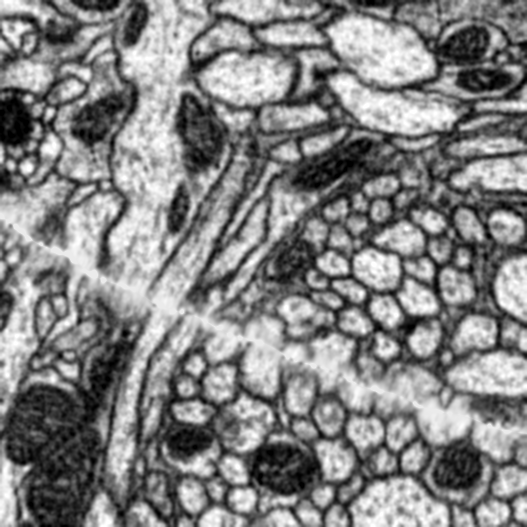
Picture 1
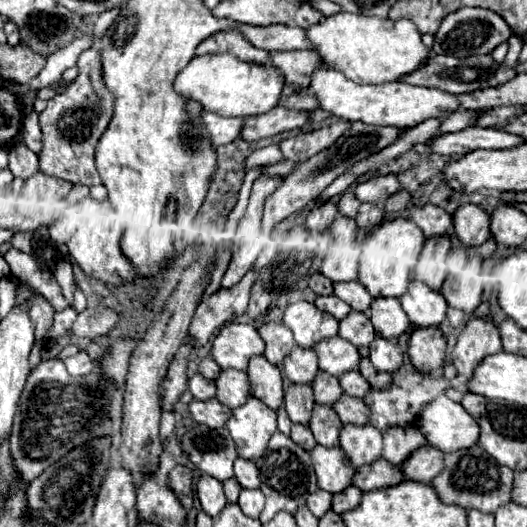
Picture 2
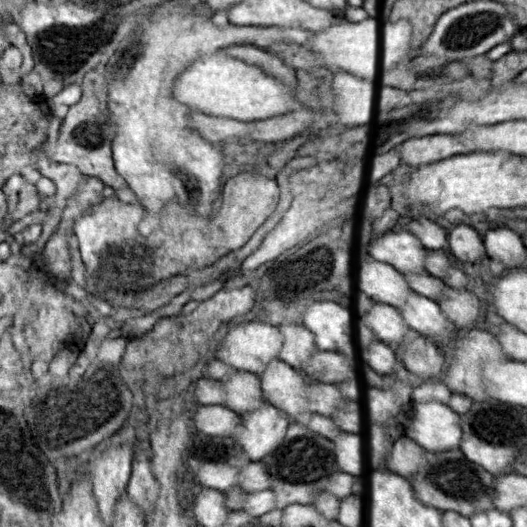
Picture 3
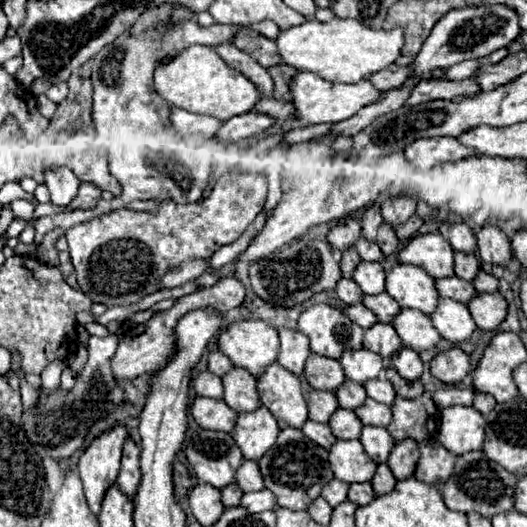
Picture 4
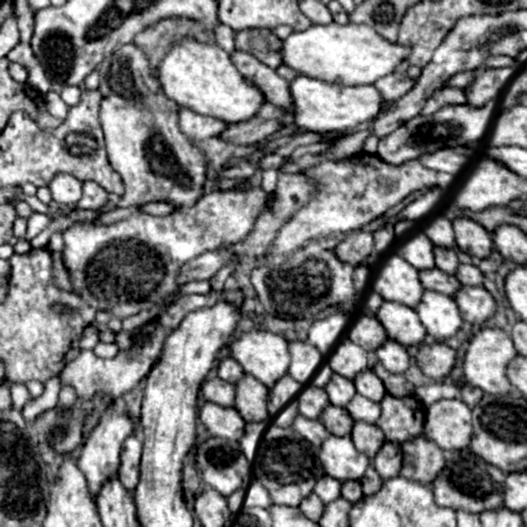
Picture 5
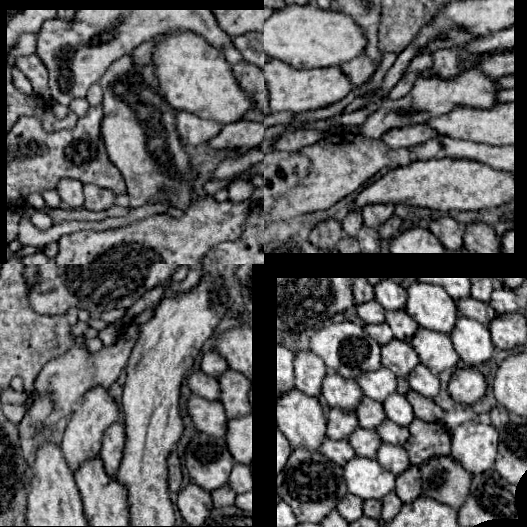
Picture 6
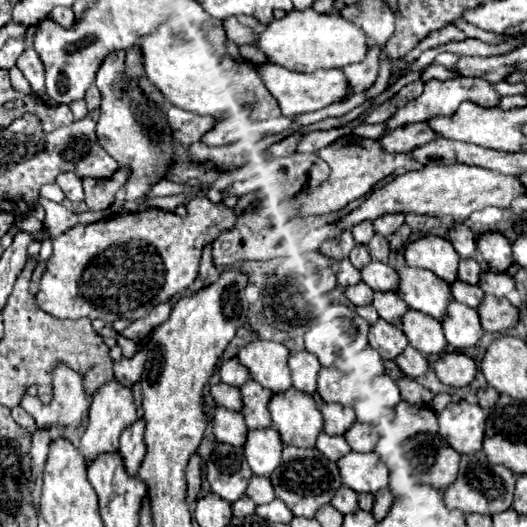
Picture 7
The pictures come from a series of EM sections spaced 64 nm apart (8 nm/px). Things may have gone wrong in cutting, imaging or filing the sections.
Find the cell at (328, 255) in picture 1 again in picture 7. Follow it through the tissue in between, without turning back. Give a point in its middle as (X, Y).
(381, 277)

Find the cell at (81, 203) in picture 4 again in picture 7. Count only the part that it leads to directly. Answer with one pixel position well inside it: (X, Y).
(99, 195)

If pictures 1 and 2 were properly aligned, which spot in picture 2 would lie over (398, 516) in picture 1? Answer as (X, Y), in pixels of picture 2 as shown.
(400, 522)

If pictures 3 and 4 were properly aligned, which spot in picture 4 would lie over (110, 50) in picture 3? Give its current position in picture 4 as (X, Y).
(99, 44)

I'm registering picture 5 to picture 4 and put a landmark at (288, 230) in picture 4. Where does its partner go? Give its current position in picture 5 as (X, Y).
(294, 236)

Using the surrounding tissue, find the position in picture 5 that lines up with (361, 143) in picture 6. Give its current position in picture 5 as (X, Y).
(389, 163)

